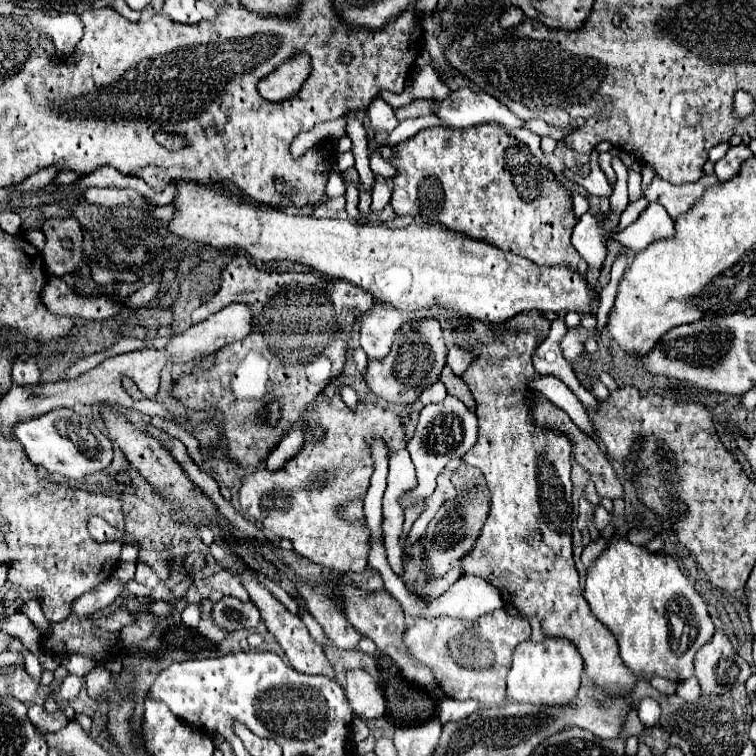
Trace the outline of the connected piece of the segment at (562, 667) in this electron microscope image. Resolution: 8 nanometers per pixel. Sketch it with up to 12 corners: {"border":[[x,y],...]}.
{"border":[[544,637],[514,651],[508,697],[570,705],[582,657],[570,641]]}

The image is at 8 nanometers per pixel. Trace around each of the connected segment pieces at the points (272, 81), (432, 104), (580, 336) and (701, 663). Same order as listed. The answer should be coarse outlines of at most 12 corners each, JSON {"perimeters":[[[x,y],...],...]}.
{"perimeters":[[[300,53],[258,83],[268,101],[298,93],[310,75],[310,59]],[[414,99],[396,111],[396,119],[434,115],[438,103],[432,99]],[[586,329],[568,331],[560,341],[562,353],[574,361],[584,349]],[[716,631],[696,653],[694,671],[708,697],[728,693],[750,665]]]}

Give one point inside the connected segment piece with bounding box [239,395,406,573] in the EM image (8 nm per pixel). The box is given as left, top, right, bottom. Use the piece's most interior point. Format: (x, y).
(299, 502)

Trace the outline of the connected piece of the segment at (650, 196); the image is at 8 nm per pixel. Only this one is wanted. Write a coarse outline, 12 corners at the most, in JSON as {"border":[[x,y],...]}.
{"border":[[702,175],[696,183],[672,185],[654,177],[644,191],[648,201],[664,205],[670,217],[692,209],[716,175]]}

